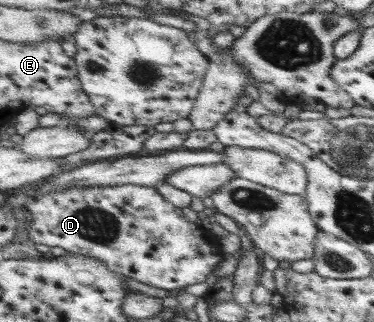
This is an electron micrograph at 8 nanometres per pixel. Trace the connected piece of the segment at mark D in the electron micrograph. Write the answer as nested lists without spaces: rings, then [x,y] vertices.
[[[85,185],[62,191],[41,193],[30,199],[27,209],[32,215],[28,236],[36,244],[61,247],[67,253],[80,254],[104,261],[112,273],[136,279],[166,291],[174,291],[206,282],[225,257],[220,240],[195,222],[188,221],[182,208],[176,207],[155,187],[143,185]]]

